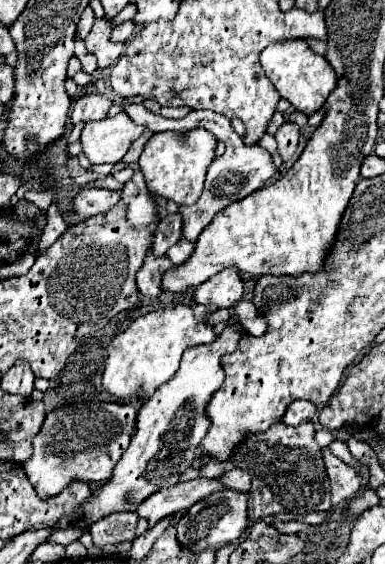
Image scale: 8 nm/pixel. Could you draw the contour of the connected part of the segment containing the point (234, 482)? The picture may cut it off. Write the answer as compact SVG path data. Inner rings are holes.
M241 469L227 471L219 479L225 479L225 483L229 483L229 489L233 489L233 491L247 493L251 487L251 475L247 471L241 471Z

